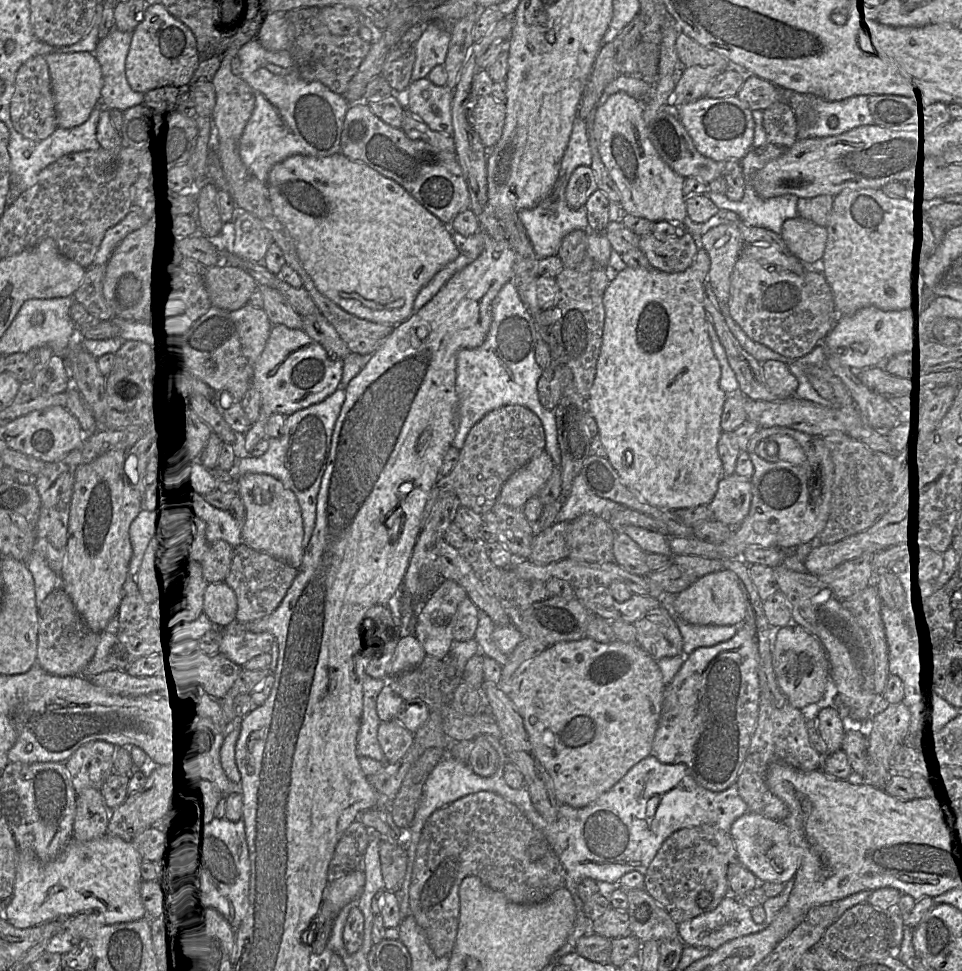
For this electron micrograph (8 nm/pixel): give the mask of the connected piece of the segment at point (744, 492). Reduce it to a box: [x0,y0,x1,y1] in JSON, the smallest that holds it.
[707,474,750,528]

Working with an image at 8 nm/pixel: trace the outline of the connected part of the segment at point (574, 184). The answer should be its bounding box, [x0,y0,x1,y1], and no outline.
[565,166,598,209]

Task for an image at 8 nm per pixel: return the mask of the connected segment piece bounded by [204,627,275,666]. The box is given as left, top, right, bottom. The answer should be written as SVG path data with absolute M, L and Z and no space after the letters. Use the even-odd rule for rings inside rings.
M217 627L204 637L204 642L218 641L221 654L239 666L244 666L258 655L271 653L274 640L274 636L268 632L229 634Z

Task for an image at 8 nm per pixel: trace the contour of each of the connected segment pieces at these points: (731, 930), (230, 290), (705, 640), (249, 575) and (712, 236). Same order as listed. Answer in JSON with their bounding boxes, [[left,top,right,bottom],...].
[[677,879,794,950],[204,263,259,311],[674,613,738,656],[225,543,298,623],[700,224,745,304]]

